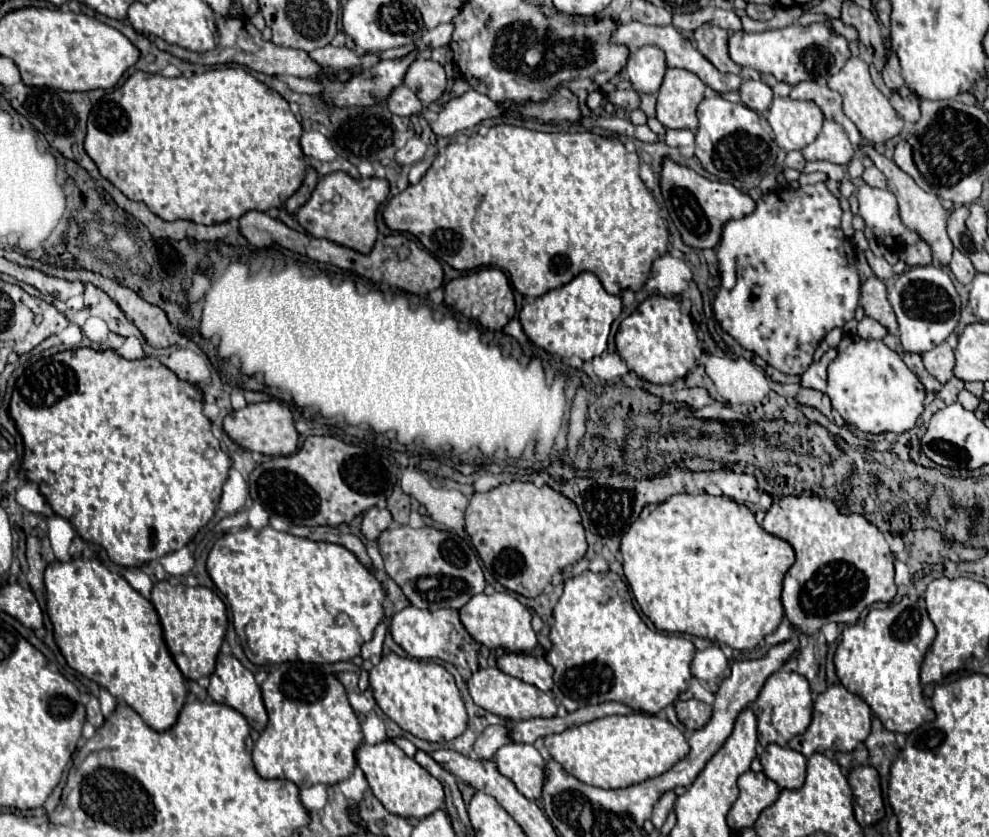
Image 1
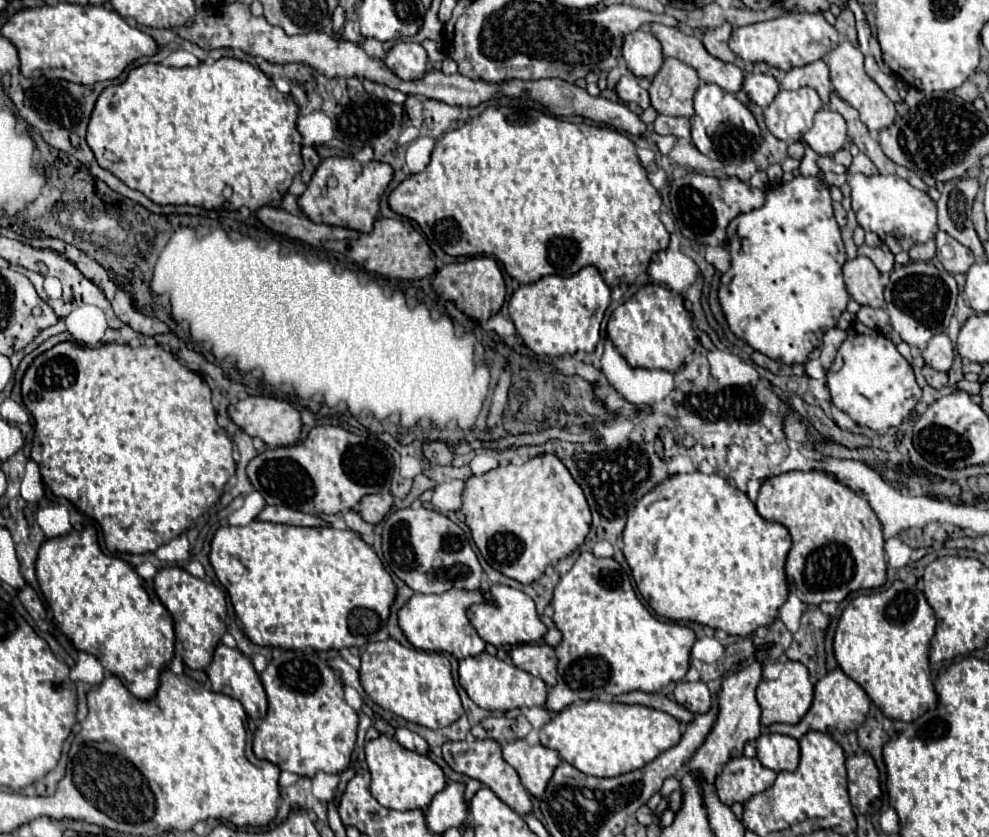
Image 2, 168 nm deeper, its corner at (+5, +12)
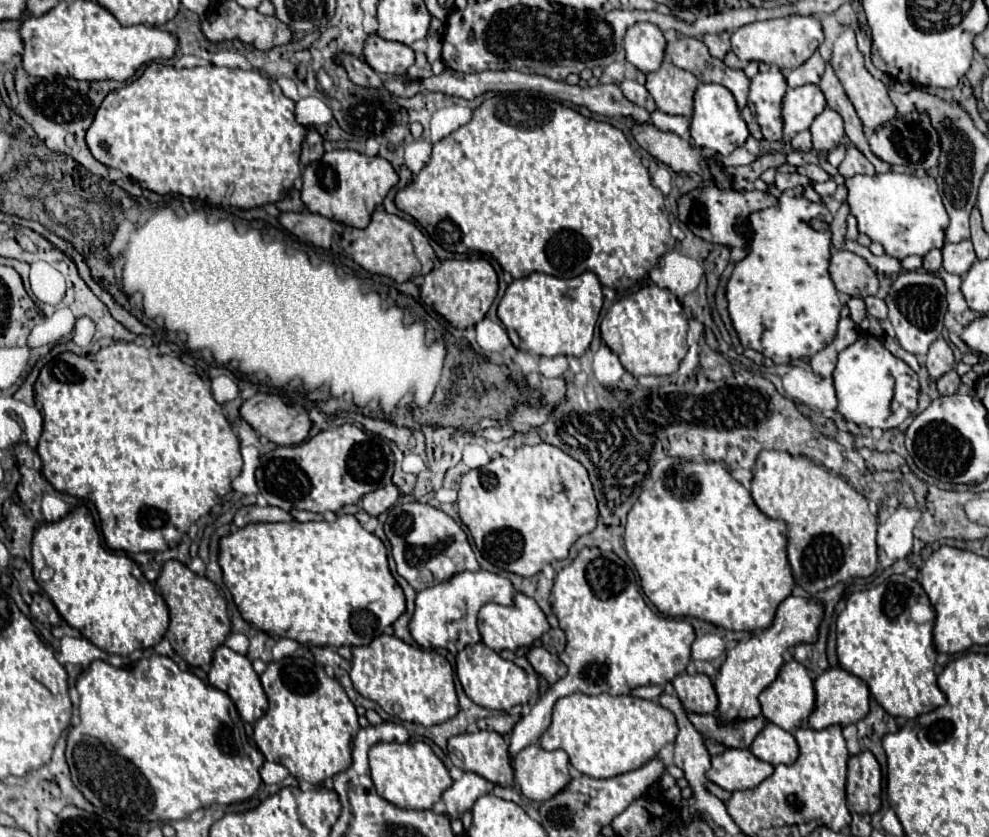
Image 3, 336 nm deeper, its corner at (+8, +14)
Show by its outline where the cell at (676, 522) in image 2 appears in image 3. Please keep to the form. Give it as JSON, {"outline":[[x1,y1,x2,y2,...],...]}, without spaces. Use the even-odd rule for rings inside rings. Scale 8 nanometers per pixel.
{"outline":[[715,461,677,463,677,465,669,467,669,471,665,473,665,477,661,481,657,481,651,489,645,489,627,515,625,549,627,549,629,559,635,563,637,571,641,575,641,587,643,587,645,595,651,599,651,603,661,613,665,613,669,617,697,617,697,619,703,619,707,623,713,623,717,627,731,629,731,631,753,632,755,629,767,629,775,617,779,603,791,595,793,585,795,585,791,565,787,561,787,525,779,519,771,519,765,513,761,513,759,507,755,505,751,493,739,481,735,481,731,477,731,473,725,469,725,465,715,463]]}

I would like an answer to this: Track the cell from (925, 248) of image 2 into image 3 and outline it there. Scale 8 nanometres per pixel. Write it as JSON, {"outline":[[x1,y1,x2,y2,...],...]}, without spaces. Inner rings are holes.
{"outline":[[931,249,927,255,925,255,925,263,923,263,923,269,927,273,937,273,941,269,941,263,943,263,943,257,941,257,941,249]]}

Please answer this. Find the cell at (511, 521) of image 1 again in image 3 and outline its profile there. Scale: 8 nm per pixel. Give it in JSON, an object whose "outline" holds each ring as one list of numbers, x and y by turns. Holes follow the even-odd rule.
{"outline":[[549,443,521,445,513,457,495,457,487,467,473,469,463,475,459,483,459,519,469,527,473,541,481,555,499,569,531,577,541,571,545,563,565,559,571,545,597,525,599,509,587,469,571,455]]}

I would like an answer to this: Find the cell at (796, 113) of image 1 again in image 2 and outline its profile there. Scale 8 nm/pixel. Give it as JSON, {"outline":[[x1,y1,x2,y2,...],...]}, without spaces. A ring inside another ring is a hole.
{"outline":[[812,87,780,91,764,109,764,121,772,135,782,141,792,141,800,139,812,127,814,115,820,107,822,101]]}

